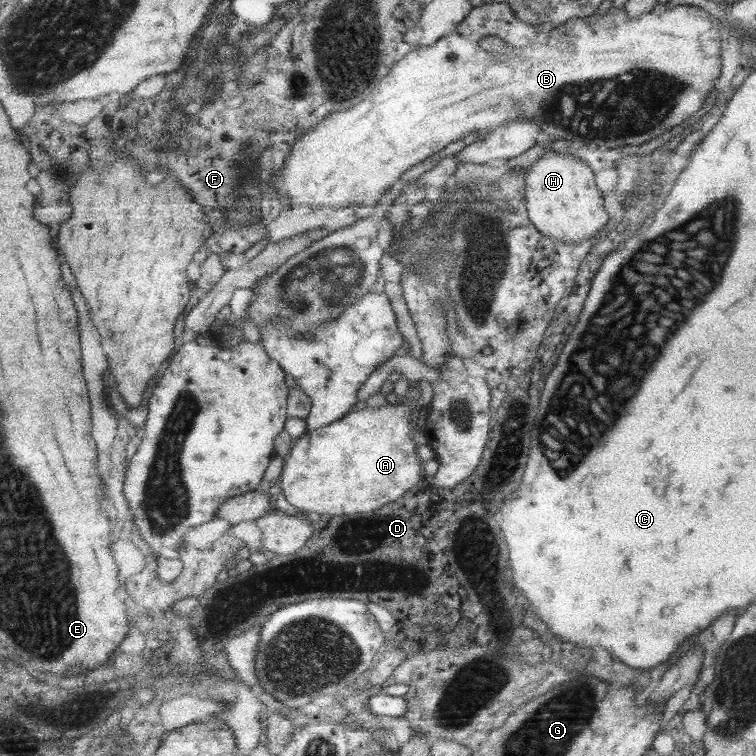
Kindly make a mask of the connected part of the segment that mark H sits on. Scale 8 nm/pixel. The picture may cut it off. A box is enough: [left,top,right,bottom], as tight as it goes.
[525,151,609,242]

